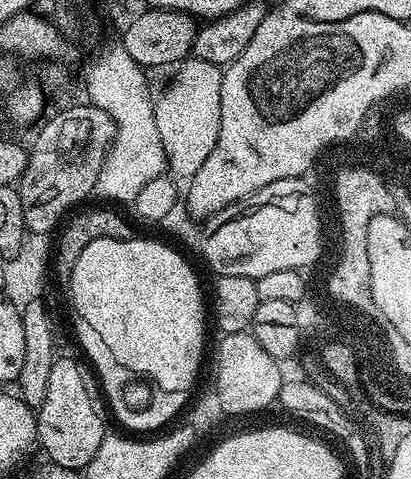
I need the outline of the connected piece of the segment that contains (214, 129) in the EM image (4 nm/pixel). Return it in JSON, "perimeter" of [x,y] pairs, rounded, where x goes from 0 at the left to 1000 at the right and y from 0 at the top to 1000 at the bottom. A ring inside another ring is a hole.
{"perimeter":[[[467,119],[436,129],[426,146],[428,163],[399,186],[399,196],[377,205],[380,255],[384,284],[394,288],[394,315],[416,367],[428,374],[462,374],[501,340],[511,315],[521,315],[521,299],[530,299],[530,273],[540,248],[540,144],[521,132],[501,132],[491,123]]]}

